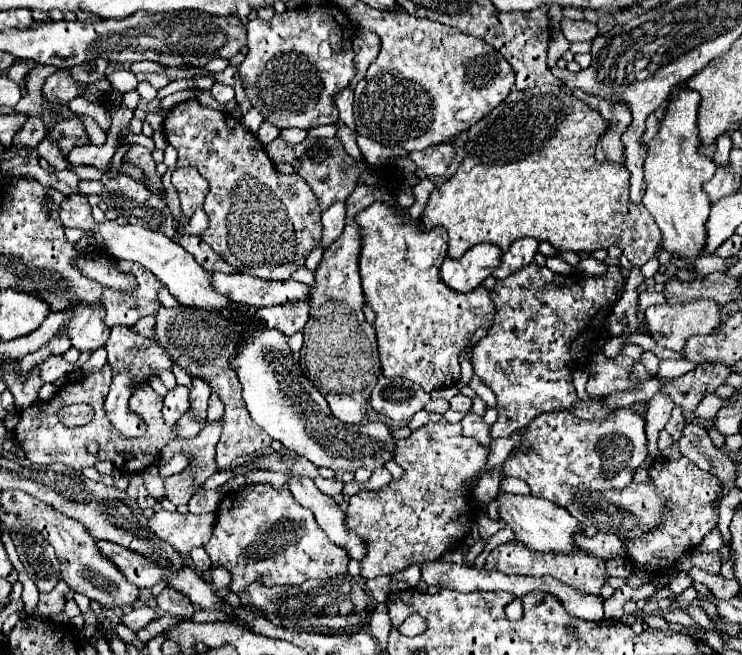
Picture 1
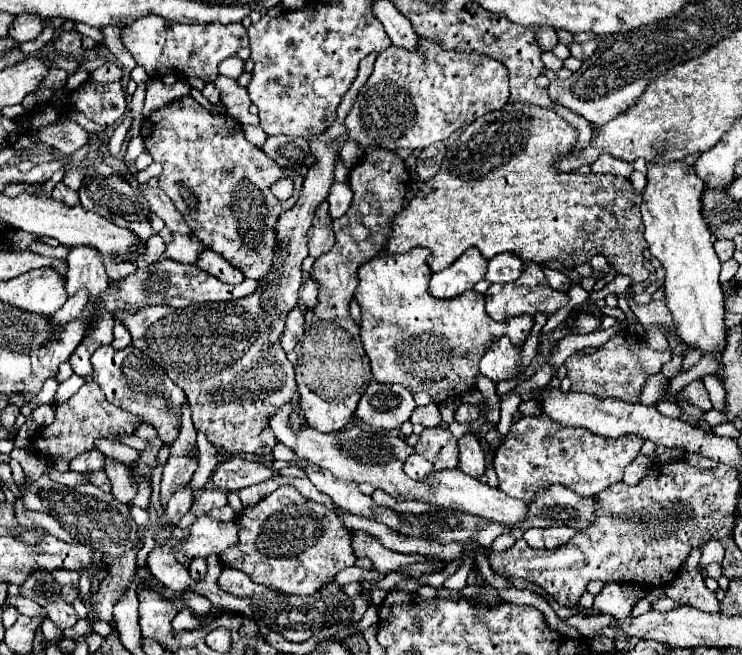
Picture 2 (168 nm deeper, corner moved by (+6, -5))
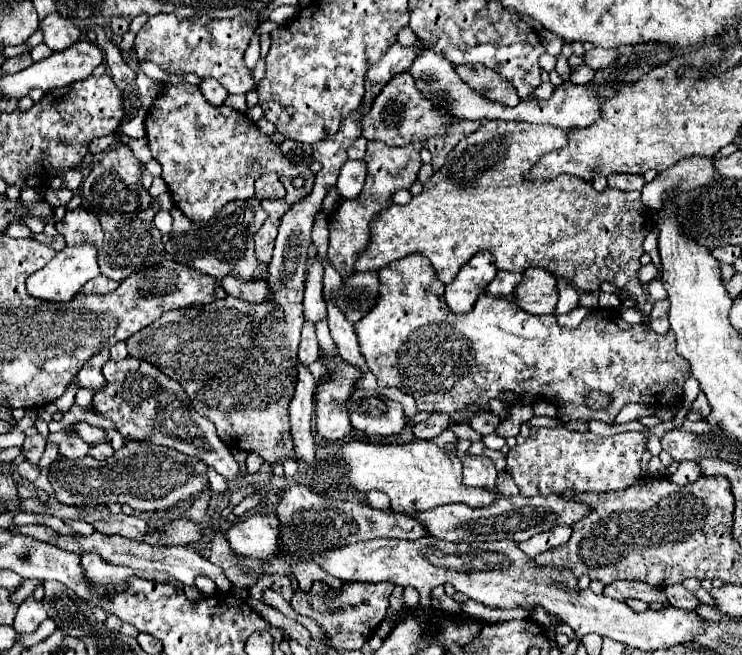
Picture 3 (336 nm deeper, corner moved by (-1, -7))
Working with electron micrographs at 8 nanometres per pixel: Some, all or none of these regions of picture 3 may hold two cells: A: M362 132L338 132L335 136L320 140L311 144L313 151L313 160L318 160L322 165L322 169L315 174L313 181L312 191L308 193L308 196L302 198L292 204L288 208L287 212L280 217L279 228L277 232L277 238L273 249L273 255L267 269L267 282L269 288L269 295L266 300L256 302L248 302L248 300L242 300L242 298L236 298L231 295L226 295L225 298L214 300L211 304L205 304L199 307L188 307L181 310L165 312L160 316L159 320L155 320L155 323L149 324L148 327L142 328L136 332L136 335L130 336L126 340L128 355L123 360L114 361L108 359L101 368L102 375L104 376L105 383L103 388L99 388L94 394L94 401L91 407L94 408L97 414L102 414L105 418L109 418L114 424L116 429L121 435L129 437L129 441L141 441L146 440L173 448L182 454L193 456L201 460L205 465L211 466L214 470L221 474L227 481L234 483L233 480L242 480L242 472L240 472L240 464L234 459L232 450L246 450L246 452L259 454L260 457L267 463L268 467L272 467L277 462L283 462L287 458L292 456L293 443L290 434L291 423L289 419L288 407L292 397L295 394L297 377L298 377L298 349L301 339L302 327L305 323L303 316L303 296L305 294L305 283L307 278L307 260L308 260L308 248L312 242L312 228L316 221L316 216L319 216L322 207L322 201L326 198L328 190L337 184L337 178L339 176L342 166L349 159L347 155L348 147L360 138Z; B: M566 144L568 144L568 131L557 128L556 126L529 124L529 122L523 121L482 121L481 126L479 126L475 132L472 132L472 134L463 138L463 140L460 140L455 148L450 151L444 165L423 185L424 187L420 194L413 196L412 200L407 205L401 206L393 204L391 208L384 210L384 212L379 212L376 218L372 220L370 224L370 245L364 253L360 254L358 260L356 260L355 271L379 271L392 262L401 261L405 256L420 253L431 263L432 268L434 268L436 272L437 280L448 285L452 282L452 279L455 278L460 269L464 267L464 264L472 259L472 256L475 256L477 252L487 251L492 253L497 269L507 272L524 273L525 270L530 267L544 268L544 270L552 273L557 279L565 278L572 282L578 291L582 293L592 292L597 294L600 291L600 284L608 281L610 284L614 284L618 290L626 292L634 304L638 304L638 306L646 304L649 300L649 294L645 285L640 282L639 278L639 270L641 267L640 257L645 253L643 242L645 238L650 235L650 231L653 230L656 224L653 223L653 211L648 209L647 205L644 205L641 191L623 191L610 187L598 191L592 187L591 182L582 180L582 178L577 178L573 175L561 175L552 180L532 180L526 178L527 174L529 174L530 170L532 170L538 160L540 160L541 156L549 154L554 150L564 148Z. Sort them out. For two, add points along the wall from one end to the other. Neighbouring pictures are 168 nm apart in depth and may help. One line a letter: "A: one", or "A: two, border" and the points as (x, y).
A: two, border (129, 356), (145, 359), (175, 379), (191, 405), (214, 426), (217, 435), (232, 449)
B: one

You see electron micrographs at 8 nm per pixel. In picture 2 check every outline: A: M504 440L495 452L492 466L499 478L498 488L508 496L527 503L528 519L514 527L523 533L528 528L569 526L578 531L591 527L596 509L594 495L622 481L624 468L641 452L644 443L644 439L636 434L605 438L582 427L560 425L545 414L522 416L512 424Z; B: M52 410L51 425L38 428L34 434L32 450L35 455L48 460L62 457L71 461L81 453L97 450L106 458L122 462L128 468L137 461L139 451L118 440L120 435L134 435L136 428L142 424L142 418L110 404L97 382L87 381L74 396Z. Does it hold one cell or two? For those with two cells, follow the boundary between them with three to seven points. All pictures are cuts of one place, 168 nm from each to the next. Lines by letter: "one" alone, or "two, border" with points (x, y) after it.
A: two, border (593, 497), (577, 493), (559, 483), (553, 483), (549, 487), (542, 488), (527, 503)
B: two, border (117, 440), (98, 438), (94, 442), (94, 449)

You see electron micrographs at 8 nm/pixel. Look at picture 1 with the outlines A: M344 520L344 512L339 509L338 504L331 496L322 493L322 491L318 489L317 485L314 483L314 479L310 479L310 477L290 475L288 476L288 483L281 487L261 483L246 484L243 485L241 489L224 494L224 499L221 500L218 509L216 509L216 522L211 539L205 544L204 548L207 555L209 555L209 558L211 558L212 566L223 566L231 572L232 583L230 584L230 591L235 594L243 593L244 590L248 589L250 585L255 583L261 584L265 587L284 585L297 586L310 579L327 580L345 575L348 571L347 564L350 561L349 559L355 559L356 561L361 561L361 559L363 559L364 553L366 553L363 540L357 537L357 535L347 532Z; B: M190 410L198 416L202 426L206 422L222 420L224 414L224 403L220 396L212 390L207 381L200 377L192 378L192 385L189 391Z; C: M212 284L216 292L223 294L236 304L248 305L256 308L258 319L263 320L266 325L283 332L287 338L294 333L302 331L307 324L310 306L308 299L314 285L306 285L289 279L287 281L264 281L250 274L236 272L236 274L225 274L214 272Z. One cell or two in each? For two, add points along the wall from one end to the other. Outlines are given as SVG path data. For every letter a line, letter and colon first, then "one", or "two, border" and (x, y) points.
A: two, border (286, 484), (292, 496), (311, 511), (326, 536), (350, 558)
B: two, border (212, 390), (207, 402), (206, 421)
C: two, border (307, 301), (291, 301), (285, 304), (256, 309)

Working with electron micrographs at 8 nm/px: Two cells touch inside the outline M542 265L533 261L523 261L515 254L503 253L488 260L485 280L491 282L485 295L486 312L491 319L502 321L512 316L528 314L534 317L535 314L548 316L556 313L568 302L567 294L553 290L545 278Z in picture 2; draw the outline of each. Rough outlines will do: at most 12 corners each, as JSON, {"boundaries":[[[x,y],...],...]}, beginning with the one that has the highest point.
{"boundaries":[[[515,254],[488,260],[485,280],[513,282],[524,268]],[[524,261],[513,282],[491,283],[486,312],[548,316],[568,302],[553,290],[542,265]]]}

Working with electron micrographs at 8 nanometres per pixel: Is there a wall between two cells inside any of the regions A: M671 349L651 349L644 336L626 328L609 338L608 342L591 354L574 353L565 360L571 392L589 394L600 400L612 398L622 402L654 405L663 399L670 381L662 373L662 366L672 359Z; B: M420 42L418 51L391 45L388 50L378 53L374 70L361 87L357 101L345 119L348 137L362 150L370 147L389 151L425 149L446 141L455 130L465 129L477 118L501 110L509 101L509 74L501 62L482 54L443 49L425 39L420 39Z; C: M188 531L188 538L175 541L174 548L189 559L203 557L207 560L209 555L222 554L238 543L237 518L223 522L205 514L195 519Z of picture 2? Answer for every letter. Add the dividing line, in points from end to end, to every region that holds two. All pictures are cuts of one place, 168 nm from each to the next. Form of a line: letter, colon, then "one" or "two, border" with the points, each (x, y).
A: two, border (661, 373), (654, 373), (646, 380), (639, 394), (639, 401)
B: one
C: one

